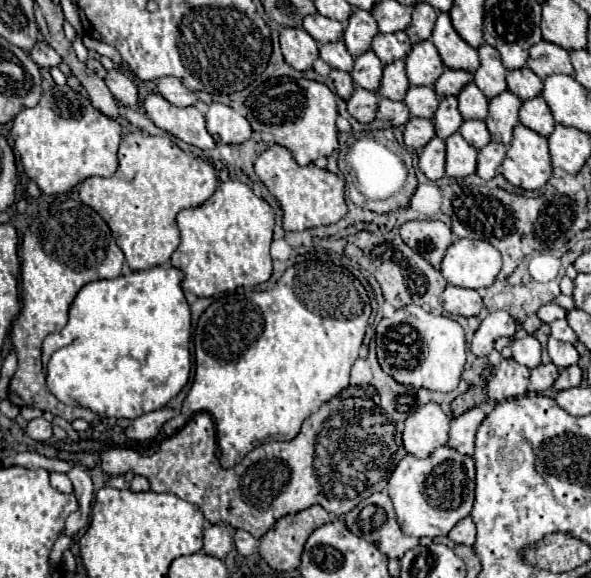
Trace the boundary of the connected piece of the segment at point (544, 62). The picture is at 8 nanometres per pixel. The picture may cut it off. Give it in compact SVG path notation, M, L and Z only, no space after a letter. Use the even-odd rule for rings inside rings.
M538 42L530 48L530 60L528 60L528 68L540 76L542 80L550 74L574 74L574 68L570 64L570 56L564 48L552 44L552 42Z

